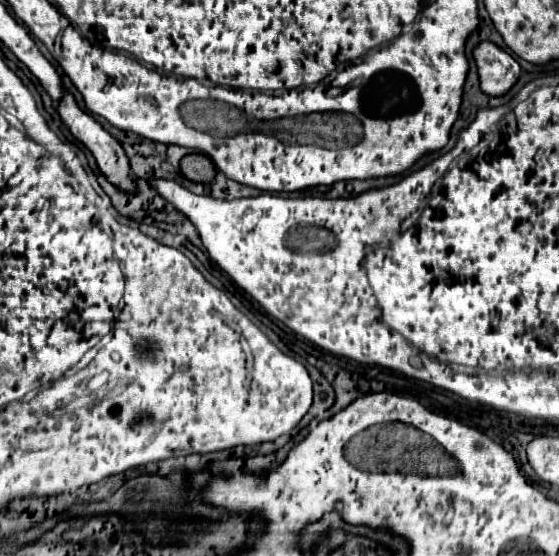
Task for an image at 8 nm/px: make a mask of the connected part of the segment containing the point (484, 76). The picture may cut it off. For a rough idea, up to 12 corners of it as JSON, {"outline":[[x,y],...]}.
{"outline":[[490,41],[474,49],[480,89],[506,95],[520,77],[516,59]]}

